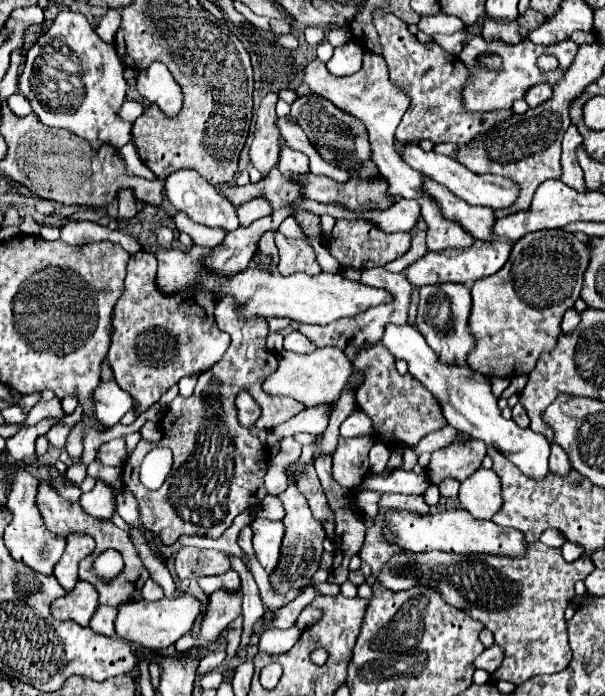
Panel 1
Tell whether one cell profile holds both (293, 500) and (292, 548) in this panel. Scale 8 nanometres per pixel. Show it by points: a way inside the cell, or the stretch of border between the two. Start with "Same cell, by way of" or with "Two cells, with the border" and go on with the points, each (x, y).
Same cell, by way of (294, 524)

